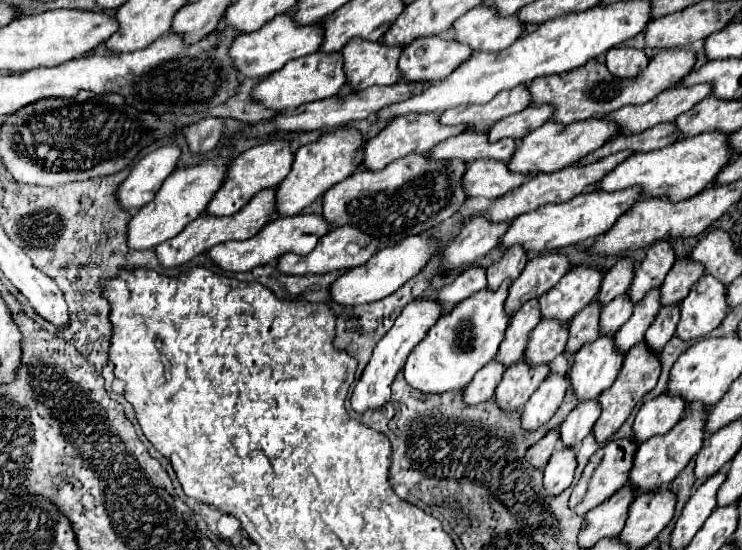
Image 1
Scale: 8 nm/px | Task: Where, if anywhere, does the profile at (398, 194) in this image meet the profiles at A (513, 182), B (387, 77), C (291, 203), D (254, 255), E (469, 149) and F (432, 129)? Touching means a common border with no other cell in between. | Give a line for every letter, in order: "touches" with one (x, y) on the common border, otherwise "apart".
A: touches (462, 181)
B: apart
C: touches (339, 181)
D: touches (326, 219)
E: touches (447, 158)
F: touches (395, 160)

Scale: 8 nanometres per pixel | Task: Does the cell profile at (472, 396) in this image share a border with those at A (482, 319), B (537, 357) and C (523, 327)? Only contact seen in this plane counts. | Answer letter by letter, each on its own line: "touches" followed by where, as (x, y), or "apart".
A: touches (476, 373)
B: apart
C: touches (501, 361)

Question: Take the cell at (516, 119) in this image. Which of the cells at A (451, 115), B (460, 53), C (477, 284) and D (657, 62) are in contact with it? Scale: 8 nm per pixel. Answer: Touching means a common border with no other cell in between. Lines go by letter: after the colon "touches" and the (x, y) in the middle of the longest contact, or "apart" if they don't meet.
A: touches (509, 114)
B: apart
C: apart
D: touches (548, 104)

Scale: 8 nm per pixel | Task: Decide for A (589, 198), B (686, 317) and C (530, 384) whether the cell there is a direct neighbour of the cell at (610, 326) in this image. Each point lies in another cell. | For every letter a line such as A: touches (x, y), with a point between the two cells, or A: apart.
A: apart
B: apart
C: apart

